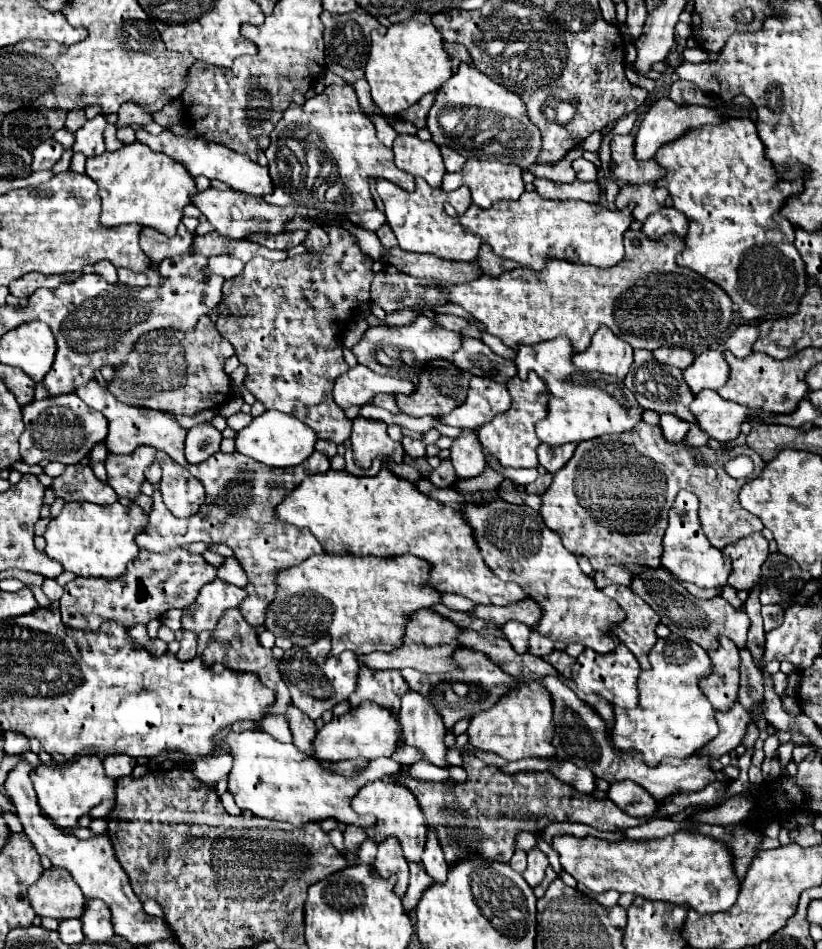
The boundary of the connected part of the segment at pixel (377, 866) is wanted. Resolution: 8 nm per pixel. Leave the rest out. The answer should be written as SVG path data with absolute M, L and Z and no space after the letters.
M395 836L385 838L379 844L377 856L373 860L373 872L379 878L389 878L391 874L397 874L397 886L395 886L395 894L397 896L405 896L407 890L407 880L409 880L409 864L403 856L403 850L399 846L399 840Z

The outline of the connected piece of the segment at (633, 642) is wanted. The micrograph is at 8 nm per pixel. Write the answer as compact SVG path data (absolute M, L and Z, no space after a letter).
M607 586L603 592L627 612L627 618L613 628L613 634L635 654L641 670L649 670L647 654L657 642L655 628L659 624L659 614L627 586Z

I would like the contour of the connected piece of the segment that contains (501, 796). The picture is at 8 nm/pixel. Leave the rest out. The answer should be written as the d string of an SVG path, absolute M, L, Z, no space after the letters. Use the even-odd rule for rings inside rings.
M463 750L461 768L467 772L467 780L453 786L441 782L421 782L411 776L399 778L399 782L415 794L425 816L425 826L435 830L449 866L461 862L463 852L477 852L493 862L509 862L515 852L515 838L521 830L541 834L551 822L581 822L603 832L641 824L641 820L623 814L609 798L599 800L579 794L565 782L559 782L559 778L555 778L549 770L503 774L497 766L485 764L467 750ZM455 828L463 828L463 832L449 832Z

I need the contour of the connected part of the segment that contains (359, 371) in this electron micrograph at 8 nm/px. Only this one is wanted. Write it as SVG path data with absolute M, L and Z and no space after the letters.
M353 366L345 374L341 374L335 382L335 402L341 408L349 408L353 404L363 406L371 402L377 394L413 394L415 384L409 380L399 380L393 376L381 376L369 370L367 366Z

